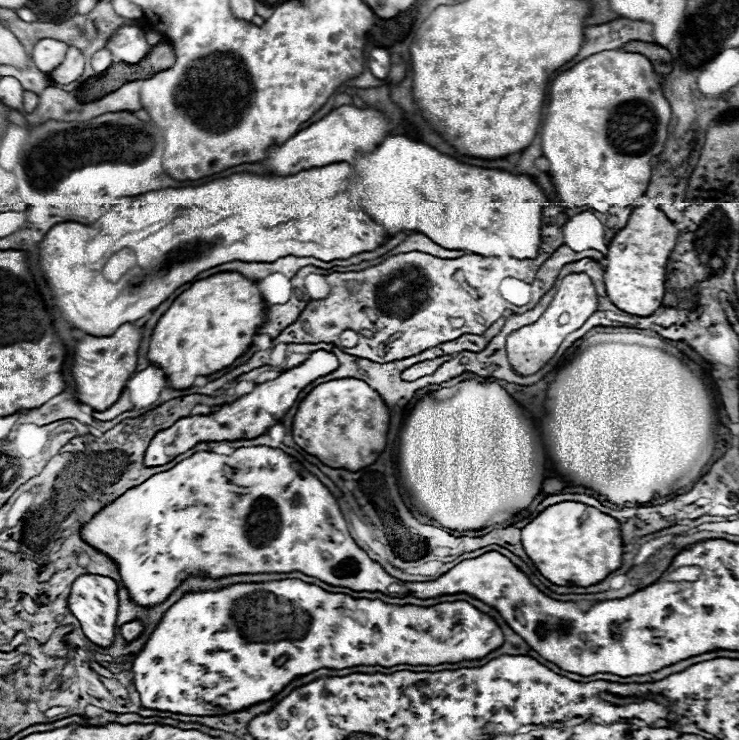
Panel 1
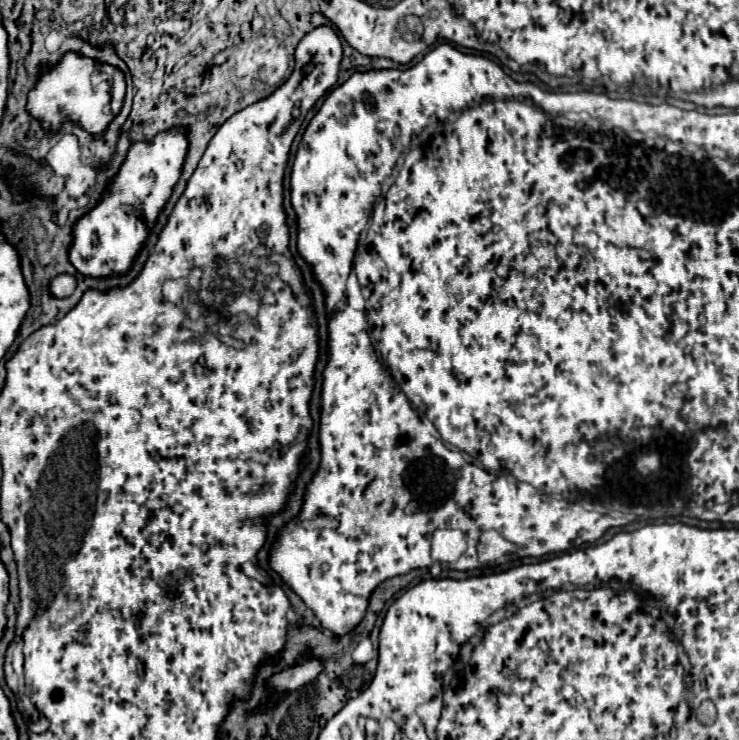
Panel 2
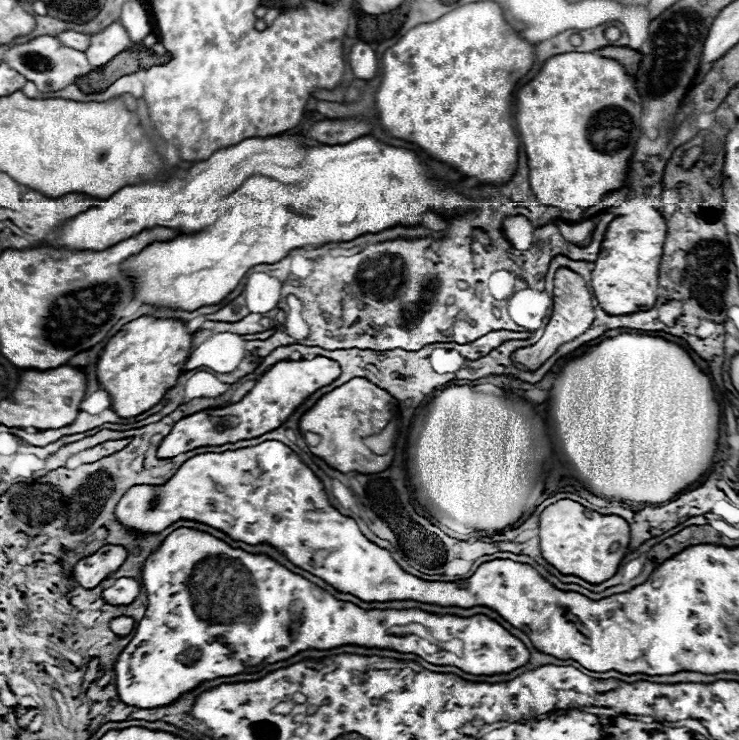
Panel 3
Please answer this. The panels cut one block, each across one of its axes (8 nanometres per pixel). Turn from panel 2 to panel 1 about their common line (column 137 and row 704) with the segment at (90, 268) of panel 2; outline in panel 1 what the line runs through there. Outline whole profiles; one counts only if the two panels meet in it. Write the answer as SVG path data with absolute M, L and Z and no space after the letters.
M274 580L260 584L234 584L222 590L188 592L162 616L144 650L134 660L134 686L142 706L176 714L222 716L272 700L294 678L320 668L396 666L396 664L444 664L478 660L504 644L500 626L468 602L444 602L438 606L392 606L380 600L332 594L300 580Z

